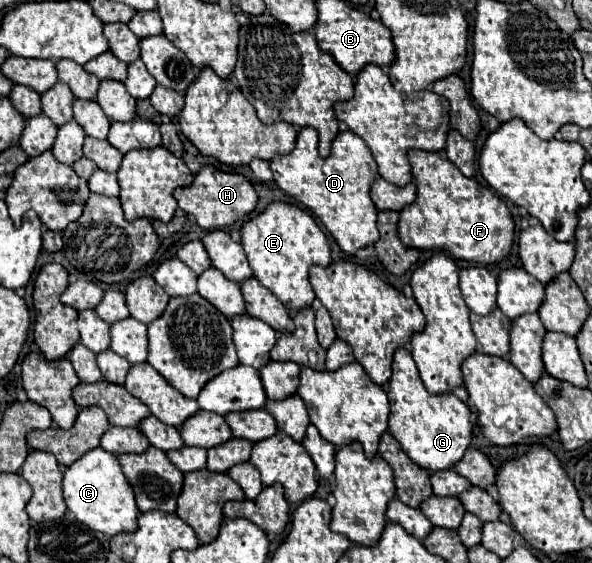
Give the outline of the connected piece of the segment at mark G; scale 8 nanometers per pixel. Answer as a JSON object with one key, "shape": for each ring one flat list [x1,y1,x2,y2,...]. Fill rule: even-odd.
{"shape":[[400,348,394,354,392,378,388,382,390,400,390,434,400,442,408,458,430,472,450,470,466,452,472,440,470,408,454,394,432,396,424,388,418,368,408,350]]}

